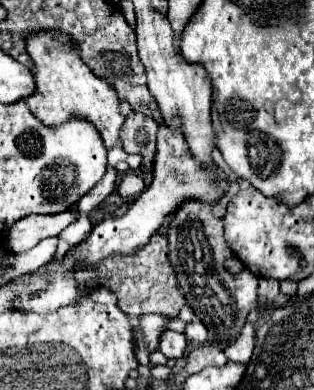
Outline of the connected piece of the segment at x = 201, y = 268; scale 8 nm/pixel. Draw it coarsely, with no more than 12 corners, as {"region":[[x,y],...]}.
{"region":[[214,204],[168,216],[170,262],[210,342],[230,346],[258,278],[232,258]]}

